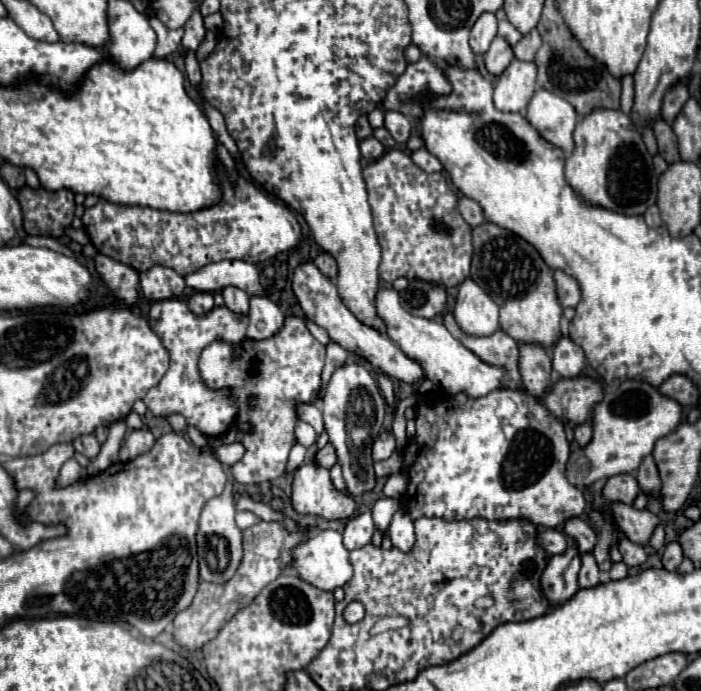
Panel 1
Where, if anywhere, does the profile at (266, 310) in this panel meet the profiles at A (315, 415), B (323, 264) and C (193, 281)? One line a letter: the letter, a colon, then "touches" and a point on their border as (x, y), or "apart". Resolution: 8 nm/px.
A: apart
B: apart
C: touches (261, 293)

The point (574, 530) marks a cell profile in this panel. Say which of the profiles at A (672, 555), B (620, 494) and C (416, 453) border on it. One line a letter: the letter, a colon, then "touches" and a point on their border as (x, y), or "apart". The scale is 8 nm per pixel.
A: apart
B: apart
C: touches (568, 519)

